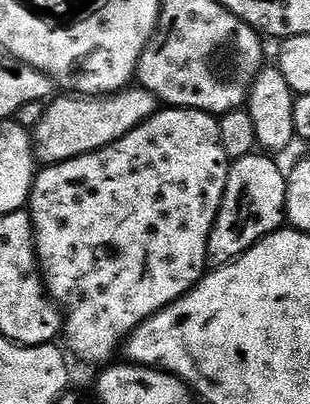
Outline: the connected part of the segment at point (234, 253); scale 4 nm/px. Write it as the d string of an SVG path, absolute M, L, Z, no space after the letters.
M253 154L231 161L224 201L208 239L208 255L217 265L232 263L259 240L285 227L288 178L285 169L280 169L272 160L275 159L268 154Z

